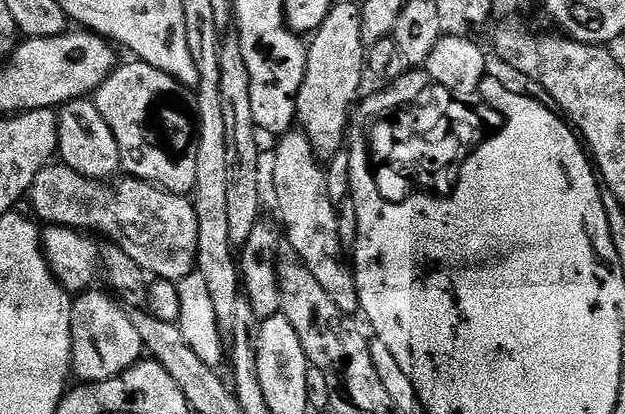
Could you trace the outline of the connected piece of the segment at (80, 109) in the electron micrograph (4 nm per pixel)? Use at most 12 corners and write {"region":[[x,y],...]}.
{"region":[[92,98],[57,111],[57,155],[88,179],[122,170],[119,141]]}

